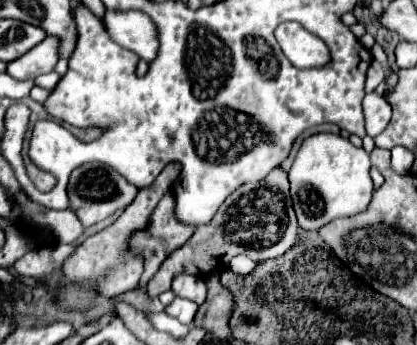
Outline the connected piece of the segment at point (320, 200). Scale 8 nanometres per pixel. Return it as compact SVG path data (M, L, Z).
M313 134L303 140L289 170L291 200L303 230L319 230L335 218L353 216L367 208L373 192L369 154L339 134Z

